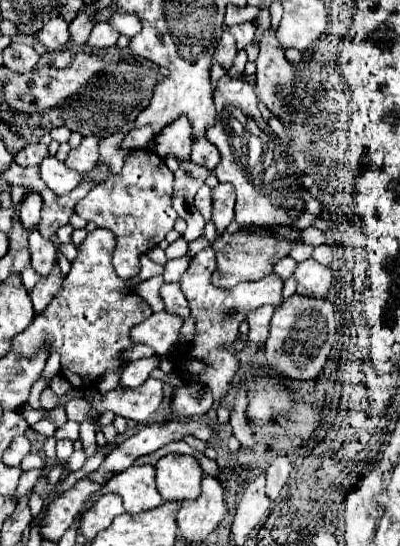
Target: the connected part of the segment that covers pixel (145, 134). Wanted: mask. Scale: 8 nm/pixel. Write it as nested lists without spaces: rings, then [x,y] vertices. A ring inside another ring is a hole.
[[[134,128],[134,130],[130,130],[130,134],[126,134],[124,140],[122,140],[122,148],[128,148],[130,150],[128,144],[134,144],[134,150],[136,148],[150,148],[154,144],[154,138],[152,138],[150,128],[140,128],[140,130]]]

